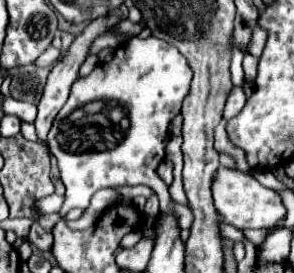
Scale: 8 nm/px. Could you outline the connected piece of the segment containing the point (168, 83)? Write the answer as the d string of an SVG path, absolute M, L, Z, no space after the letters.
M133 37L127 43L117 47L117 51L109 63L97 65L87 77L77 79L73 83L71 95L69 95L67 103L63 105L63 109L57 113L53 127L49 131L49 137L47 137L49 151L51 151L51 155L57 157L61 181L65 185L65 203L59 212L61 219L64 219L67 211L73 207L87 209L89 199L99 189L121 187L121 185L147 185L161 199L163 215L173 215L181 229L191 227L193 215L191 215L189 207L175 203L169 197L167 185L155 173L157 165L165 157L165 145L169 141L169 123L181 111L181 103L183 103L185 95L189 93L191 77L193 77L191 67L187 65L185 57L173 45L169 45L157 37L149 37L149 39Z

